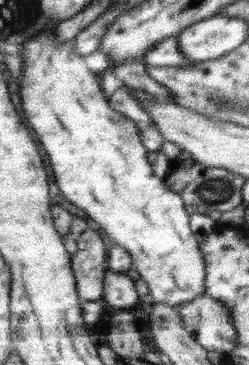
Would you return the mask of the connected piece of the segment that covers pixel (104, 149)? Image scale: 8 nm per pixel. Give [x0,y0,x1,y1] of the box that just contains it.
[17,26,206,307]

